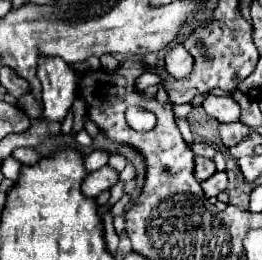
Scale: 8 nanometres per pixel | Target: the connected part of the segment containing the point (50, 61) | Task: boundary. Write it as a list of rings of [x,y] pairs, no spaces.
[[[40,56],[36,76],[42,82],[44,116],[52,122],[62,122],[76,98],[78,76],[74,76],[70,64],[58,56]]]

